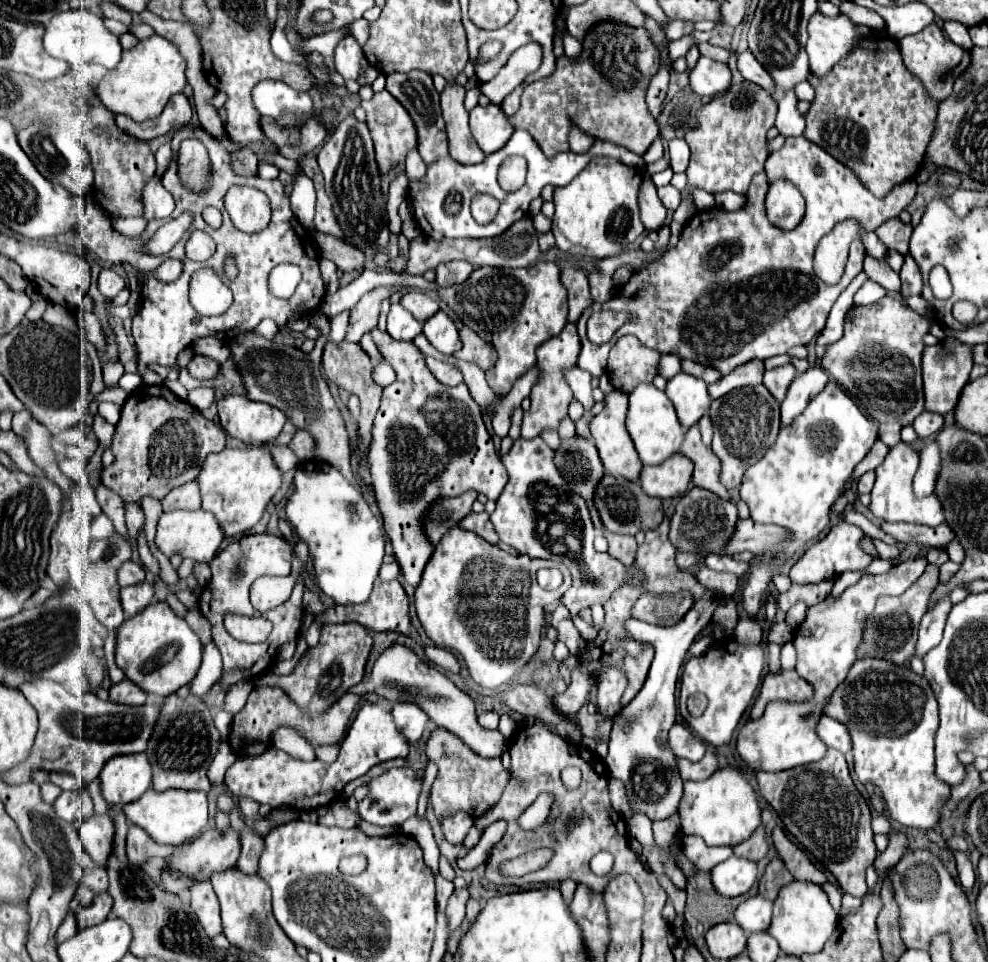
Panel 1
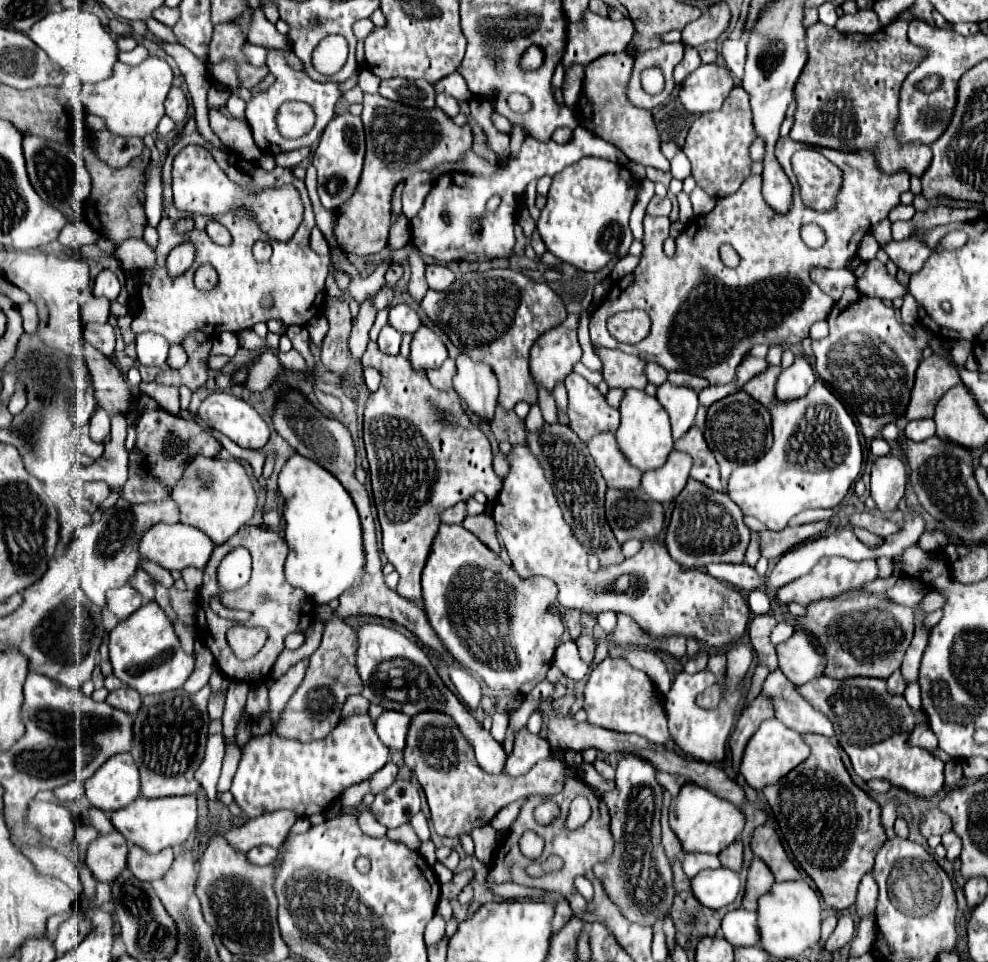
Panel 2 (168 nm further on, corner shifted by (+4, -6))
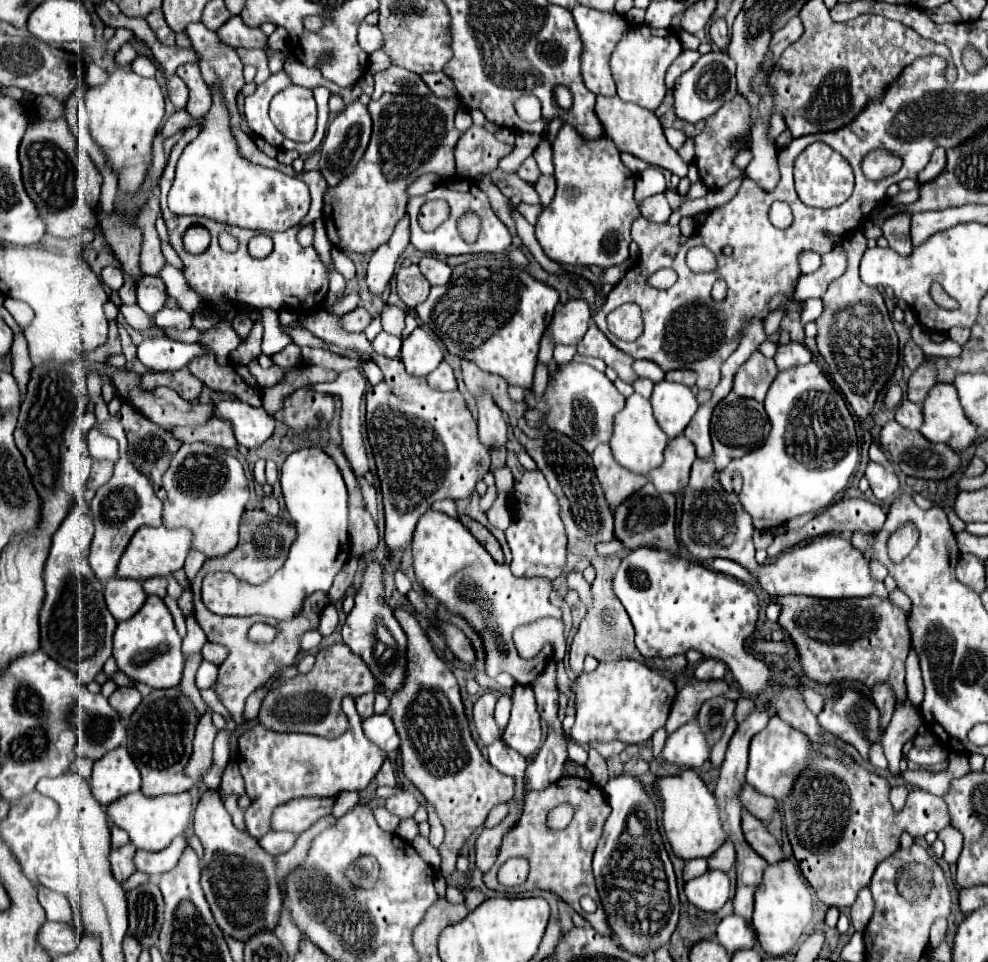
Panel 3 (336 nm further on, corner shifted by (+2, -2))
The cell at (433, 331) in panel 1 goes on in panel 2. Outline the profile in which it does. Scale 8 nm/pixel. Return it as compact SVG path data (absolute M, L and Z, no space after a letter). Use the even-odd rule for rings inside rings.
M420 326L414 332L412 344L410 344L412 368L414 370L440 368L446 358L448 358L448 350L446 350L444 342L428 326Z

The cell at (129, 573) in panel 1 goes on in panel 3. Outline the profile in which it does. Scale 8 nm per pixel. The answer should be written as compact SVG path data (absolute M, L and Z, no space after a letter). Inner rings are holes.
M148 578L142 582L142 588L148 592L148 594L156 594L160 598L166 596L166 578Z

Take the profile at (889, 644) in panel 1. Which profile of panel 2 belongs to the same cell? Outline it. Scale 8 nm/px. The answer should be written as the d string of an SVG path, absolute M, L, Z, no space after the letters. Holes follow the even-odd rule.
M858 590L808 604L806 614L798 616L798 622L818 640L820 646L824 646L824 654L828 654L824 674L836 680L854 676L874 676L886 680L900 668L906 648L914 636L912 608L894 604L884 594Z

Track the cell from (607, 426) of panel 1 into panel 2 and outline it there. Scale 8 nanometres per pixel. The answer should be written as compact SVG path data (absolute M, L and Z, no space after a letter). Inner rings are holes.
M596 434L588 442L588 450L596 466L600 468L608 488L618 488L618 490L640 488L642 472L626 462L624 454L618 450L614 434Z

